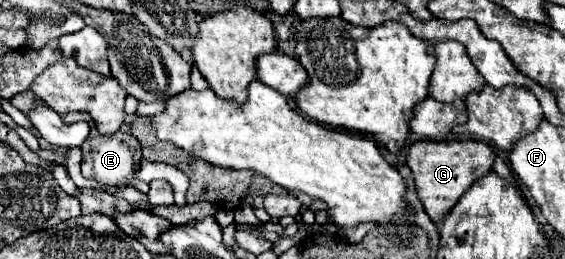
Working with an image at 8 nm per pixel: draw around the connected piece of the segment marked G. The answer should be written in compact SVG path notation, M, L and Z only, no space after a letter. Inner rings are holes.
M419 140L409 146L407 166L413 172L417 196L423 202L425 212L437 226L441 226L445 214L457 204L461 194L477 178L481 178L485 172L491 170L493 158L495 158L495 154L493 154L491 146L483 140L465 140L465 142L461 142L461 140L445 140L445 142Z

